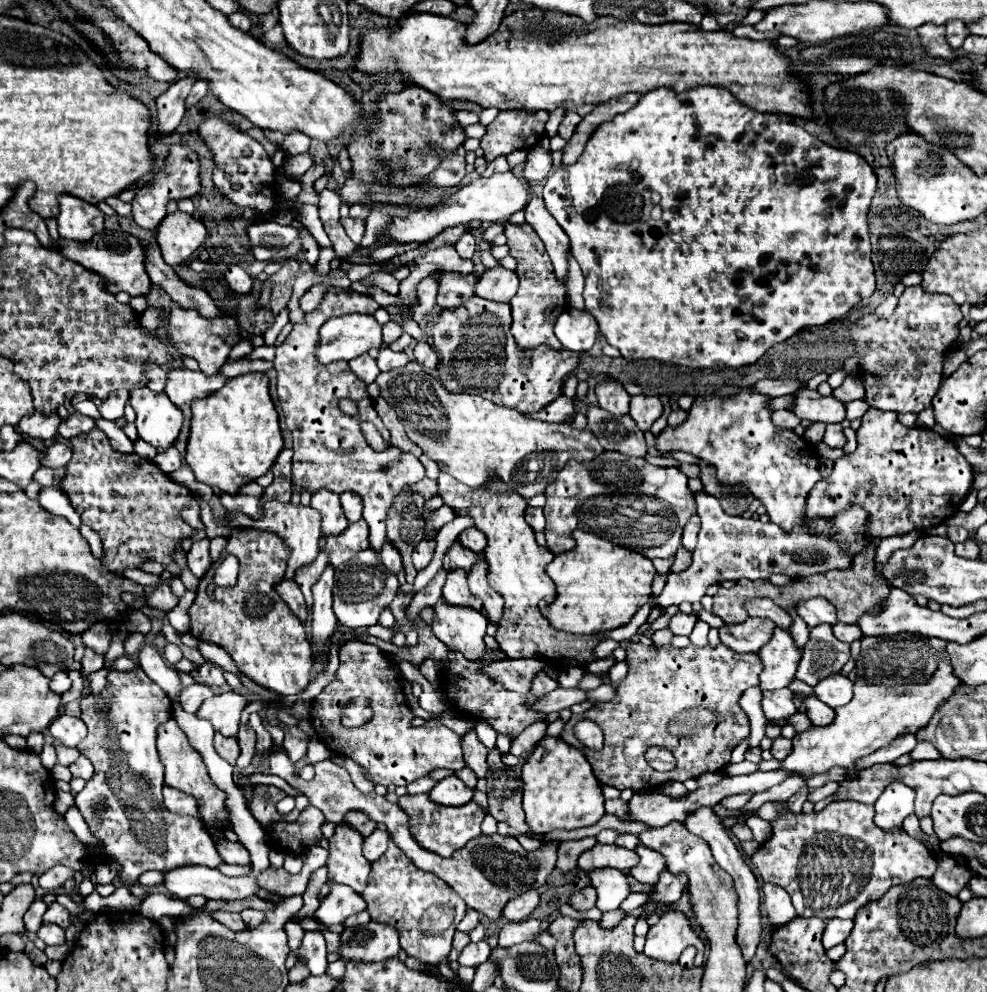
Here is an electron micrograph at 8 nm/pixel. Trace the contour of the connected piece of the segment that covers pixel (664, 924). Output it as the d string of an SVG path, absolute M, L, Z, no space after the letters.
M670 909L660 915L658 923L650 925L650 931L646 935L644 955L672 963L672 961L678 961L680 953L690 945L698 949L696 965L702 965L704 941L694 933L690 919L682 911Z

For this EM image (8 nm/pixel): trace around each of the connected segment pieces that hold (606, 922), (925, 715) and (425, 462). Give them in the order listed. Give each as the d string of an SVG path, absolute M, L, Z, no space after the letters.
M616 909L616 911L608 911L608 913L604 913L602 915L602 919L600 919L600 927L608 927L608 929L612 929L612 927L616 927L618 923L620 923L620 919L624 919L624 911L622 909Z
M896 635L884 639L864 637L856 665L858 679L854 683L852 701L836 707L834 723L826 727L810 727L808 731L798 733L792 739L794 751L782 761L782 769L798 771L802 779L810 779L834 765L842 765L850 771L846 779L854 779L854 763L860 757L882 749L898 735L916 733L924 727L936 707L960 685L960 679L952 673L946 643L948 641L944 639L932 639L926 635Z
M424 454L419 457L419 460L426 470L426 476L437 480L440 473L440 468L437 463Z

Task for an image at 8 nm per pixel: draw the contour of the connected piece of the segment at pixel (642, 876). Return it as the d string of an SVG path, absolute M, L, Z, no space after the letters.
M640 843L634 851L638 853L640 861L638 861L636 867L632 867L630 873L632 873L638 881L642 881L642 883L650 883L650 885L656 883L660 871L666 867L664 855L660 855L658 851L654 851L654 849L650 849L650 847L644 847L642 843Z

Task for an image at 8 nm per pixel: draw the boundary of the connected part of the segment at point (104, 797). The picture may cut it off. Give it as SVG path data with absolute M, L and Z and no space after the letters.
M140 667L134 671L110 671L106 689L100 695L84 697L80 703L82 715L80 719L88 727L88 735L84 741L76 745L80 755L88 757L96 767L94 777L86 783L86 787L76 795L76 805L84 815L92 835L96 835L104 847L100 847L98 861L118 861L122 871L122 883L126 887L134 885L136 879L144 871L170 871L182 865L206 865L220 867L224 859L220 859L211 835L204 829L202 822L189 815L170 813L162 803L162 787L164 787L164 765L160 763L156 751L156 729L170 717L172 701L164 693L160 685L156 685Z

